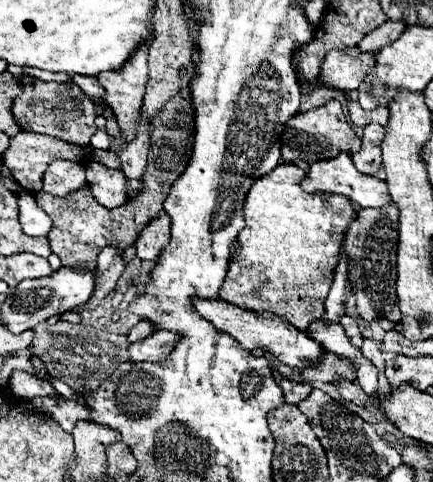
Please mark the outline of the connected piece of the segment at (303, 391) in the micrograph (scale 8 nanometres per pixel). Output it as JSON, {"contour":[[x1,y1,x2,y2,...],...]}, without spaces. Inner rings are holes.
{"contour":[[281,378,279,380,279,386,283,388,283,394,285,394,285,400,289,404,299,404,301,400,305,400,309,394,311,394,311,386,309,384,303,384,303,382,291,382,287,378]]}

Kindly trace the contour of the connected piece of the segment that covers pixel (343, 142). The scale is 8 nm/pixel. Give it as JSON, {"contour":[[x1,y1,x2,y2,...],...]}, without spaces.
{"contour":[[329,100,315,110,293,116,289,120,289,124,285,126,285,132,281,136,281,144,293,146,293,142,301,148,283,148,283,154,285,154,287,160,305,160,305,162,325,160,325,158,335,158,341,152,355,154,361,148,361,140,355,134,355,130,351,128,351,124,347,122,339,100]]}

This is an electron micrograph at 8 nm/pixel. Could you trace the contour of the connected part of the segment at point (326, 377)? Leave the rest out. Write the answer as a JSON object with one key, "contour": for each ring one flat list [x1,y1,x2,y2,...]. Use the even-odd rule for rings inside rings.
{"contour":[[325,352,323,362,317,366,309,366,303,372,299,372,303,376,303,380,311,382,311,380,321,380,321,382,333,382,337,378,351,378,355,380,355,368,347,358,341,358,333,352]]}

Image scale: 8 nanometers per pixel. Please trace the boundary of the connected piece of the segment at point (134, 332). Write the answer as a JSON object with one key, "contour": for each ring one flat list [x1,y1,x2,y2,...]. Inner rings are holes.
{"contour":[[139,320,127,334,129,342,135,342,135,340,141,340,143,336,149,336,155,328,151,328,151,324,147,324,147,320]]}

